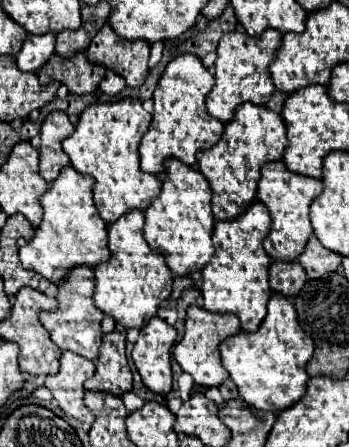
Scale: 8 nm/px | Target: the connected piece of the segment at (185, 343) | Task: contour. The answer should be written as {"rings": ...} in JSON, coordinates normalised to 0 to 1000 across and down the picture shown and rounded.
{"rings":[[[542,682],[536,714],[530,714],[530,745],[524,745],[524,758],[501,767],[496,799],[519,817],[524,830],[547,834],[564,861],[582,861],[582,866],[622,861],[628,866],[656,843],[656,834],[645,830],[628,803],[628,767],[645,754],[679,745],[685,736],[691,732],[685,732],[685,714],[673,700],[610,700],[610,696],[593,696],[587,687]]]}

